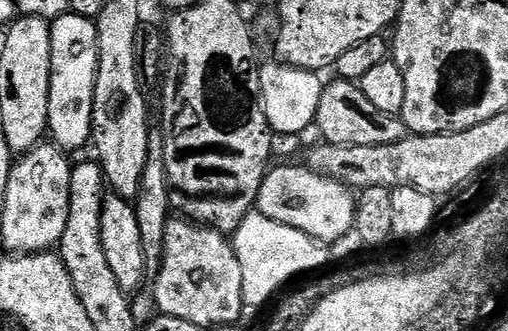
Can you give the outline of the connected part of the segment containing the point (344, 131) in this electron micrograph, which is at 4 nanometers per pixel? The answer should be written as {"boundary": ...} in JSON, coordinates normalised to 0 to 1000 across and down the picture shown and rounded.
{"boundary":[[[665,239],[646,242],[638,254],[620,372],[632,384],[636,426],[648,438],[742,444],[758,432],[781,432],[805,402],[791,350],[768,353],[758,347],[758,335],[742,335],[742,323],[734,323],[734,311],[726,311],[726,299],[719,299],[719,287],[707,272],[701,248]]]}

